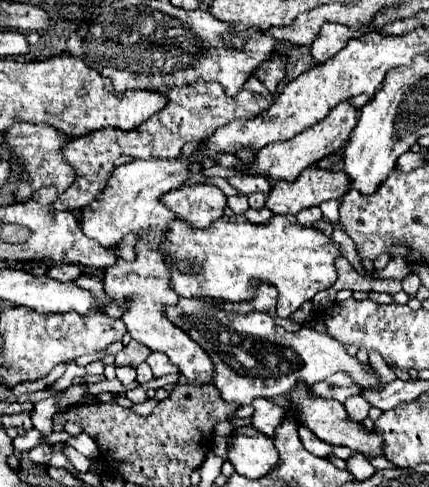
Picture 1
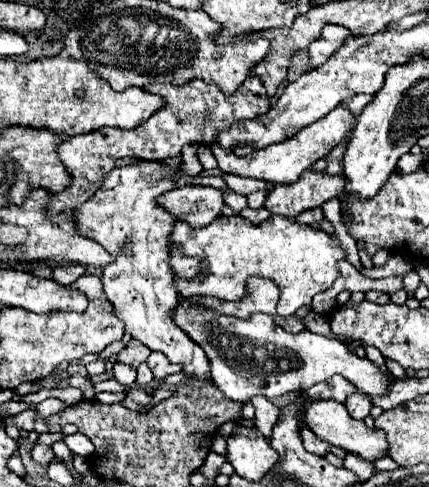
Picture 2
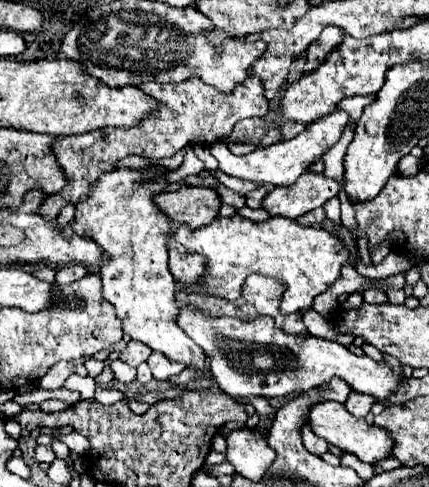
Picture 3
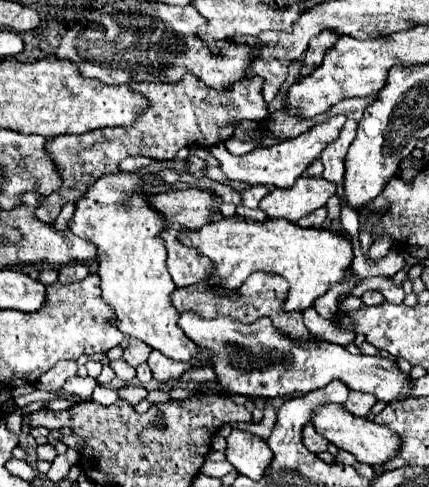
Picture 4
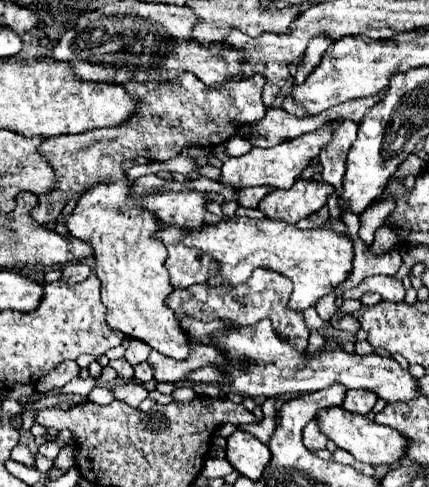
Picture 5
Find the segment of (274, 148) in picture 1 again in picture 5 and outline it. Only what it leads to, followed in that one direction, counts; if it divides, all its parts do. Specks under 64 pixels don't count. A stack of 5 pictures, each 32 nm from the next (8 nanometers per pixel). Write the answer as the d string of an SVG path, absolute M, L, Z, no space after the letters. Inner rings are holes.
M336 118L336 120L330 120L326 122L324 126L320 126L318 130L314 132L308 132L308 134L302 134L294 140L286 140L278 146L272 146L272 148L252 148L248 154L244 156L228 156L224 146L214 146L212 148L212 154L222 160L222 184L224 186L230 186L230 188L248 188L248 186L272 186L272 188L290 188L296 178L302 174L302 170L314 160L320 156L320 150L322 146L326 146L336 128L344 122L344 118Z

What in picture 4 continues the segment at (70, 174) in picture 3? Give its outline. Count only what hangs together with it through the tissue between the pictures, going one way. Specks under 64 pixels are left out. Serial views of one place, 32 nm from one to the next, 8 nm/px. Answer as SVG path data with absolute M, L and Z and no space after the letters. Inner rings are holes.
M188 74L180 82L140 82L130 84L132 90L144 94L152 106L128 128L100 128L80 136L58 136L52 138L48 154L52 156L64 184L58 192L44 196L38 210L34 212L44 222L54 222L62 206L68 202L78 202L78 190L90 188L100 176L108 172L118 172L118 164L126 156L148 156L154 160L172 160L176 152L184 146L210 148L214 142L224 142L232 136L234 124L240 120L262 120L268 116L268 104L262 98L262 84L258 76L244 78L236 82L230 90L214 90L206 86L196 76Z

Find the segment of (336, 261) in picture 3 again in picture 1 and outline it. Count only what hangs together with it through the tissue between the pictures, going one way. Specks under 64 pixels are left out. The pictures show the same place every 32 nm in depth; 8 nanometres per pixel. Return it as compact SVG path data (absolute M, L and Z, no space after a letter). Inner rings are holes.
M222 216L212 228L192 228L176 218L168 222L168 230L160 244L162 254L170 260L170 288L184 298L214 298L226 302L252 300L262 282L278 290L278 316L288 318L316 292L336 282L334 258L340 256L338 244L320 230L290 222L286 216L272 216L268 224L250 224L244 216ZM172 260L196 260L192 272L180 272Z

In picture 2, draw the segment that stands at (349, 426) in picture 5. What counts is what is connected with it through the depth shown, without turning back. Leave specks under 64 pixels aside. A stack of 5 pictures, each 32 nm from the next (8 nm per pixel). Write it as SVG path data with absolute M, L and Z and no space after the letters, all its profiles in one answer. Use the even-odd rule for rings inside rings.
M306 400L306 404L302 404L302 418L304 418L306 426L320 440L326 440L332 446L340 446L354 454L360 454L368 462L382 458L384 448L388 446L384 440L384 432L380 432L376 428L368 428L362 420L352 420L352 416L348 416L344 404L340 404L336 400Z

